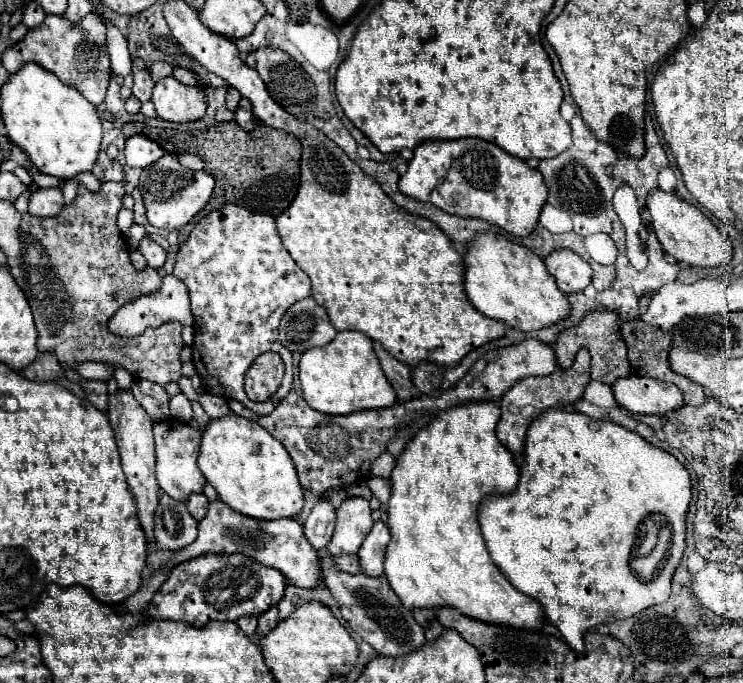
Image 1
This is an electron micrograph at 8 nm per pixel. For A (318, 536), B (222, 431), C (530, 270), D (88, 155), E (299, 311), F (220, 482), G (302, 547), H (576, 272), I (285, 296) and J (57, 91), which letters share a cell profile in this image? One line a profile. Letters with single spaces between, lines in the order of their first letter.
A
B F
C
D J
E
G
H
I

